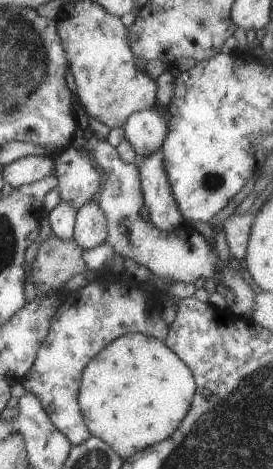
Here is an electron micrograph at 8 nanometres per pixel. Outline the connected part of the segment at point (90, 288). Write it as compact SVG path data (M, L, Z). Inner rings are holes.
M106 272L96 282L87 282L86 286L78 290L63 293L62 300L57 306L54 316L50 319L47 334L36 351L34 362L20 382L25 391L31 392L38 397L42 410L48 416L50 422L58 432L61 432L67 438L71 446L77 445L91 436L77 403L77 392L81 384L83 368L87 366L97 352L108 343L127 333L142 333L159 341L166 338L169 325L162 321L158 306L144 295L143 289L138 281L134 282L126 274L112 276L112 274Z

